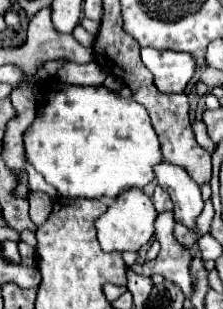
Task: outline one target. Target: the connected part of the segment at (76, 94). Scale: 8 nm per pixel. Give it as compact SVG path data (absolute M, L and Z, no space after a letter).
M51 81L51 93L47 93L47 105L43 105L43 117L37 117L25 131L27 159L37 173L53 185L61 197L117 197L131 187L145 187L155 179L153 165L161 163L161 147L157 133L151 127L147 109L135 99L123 99L107 87L81 87Z

